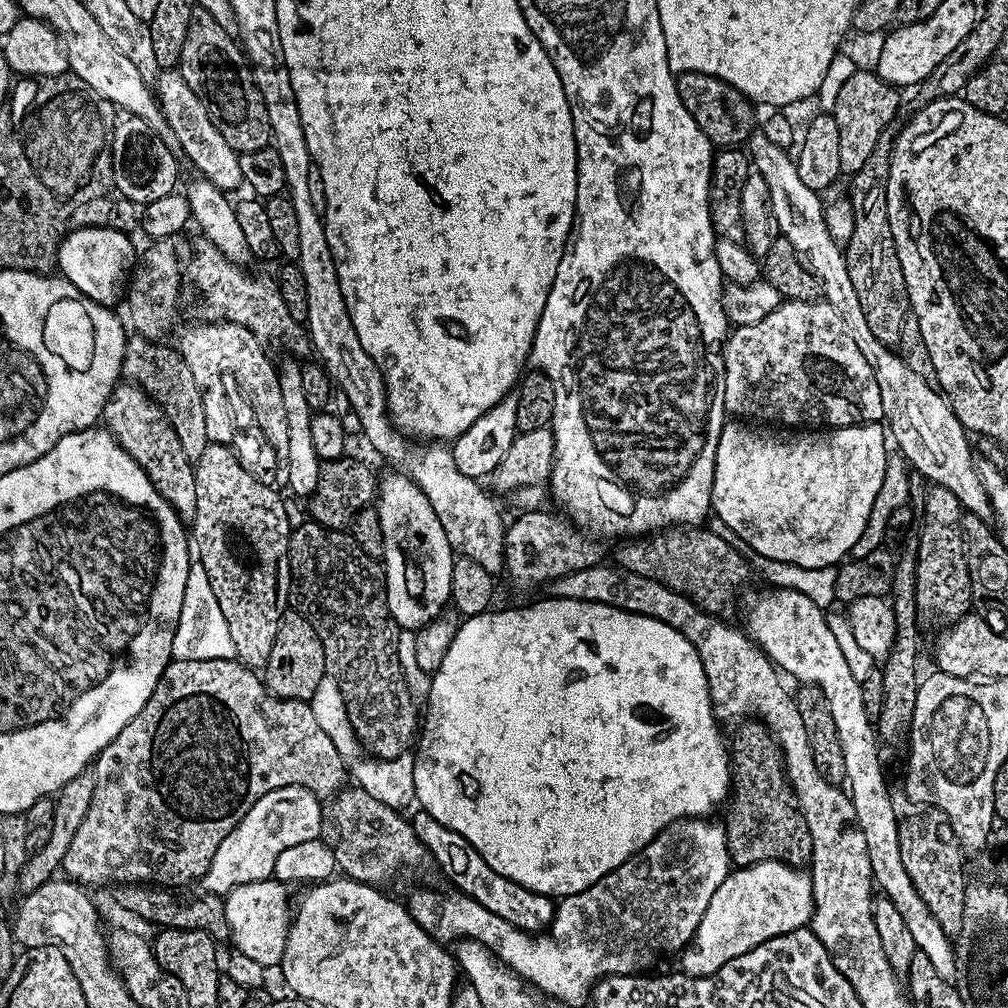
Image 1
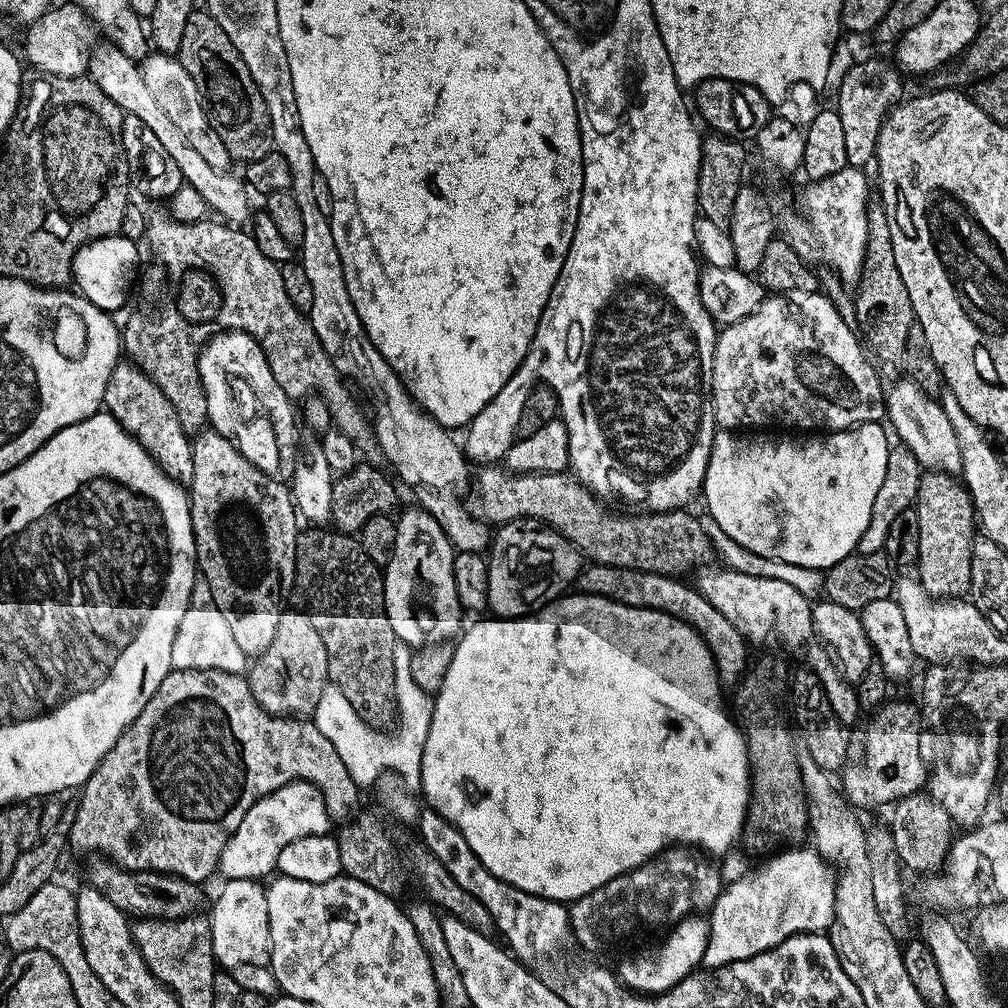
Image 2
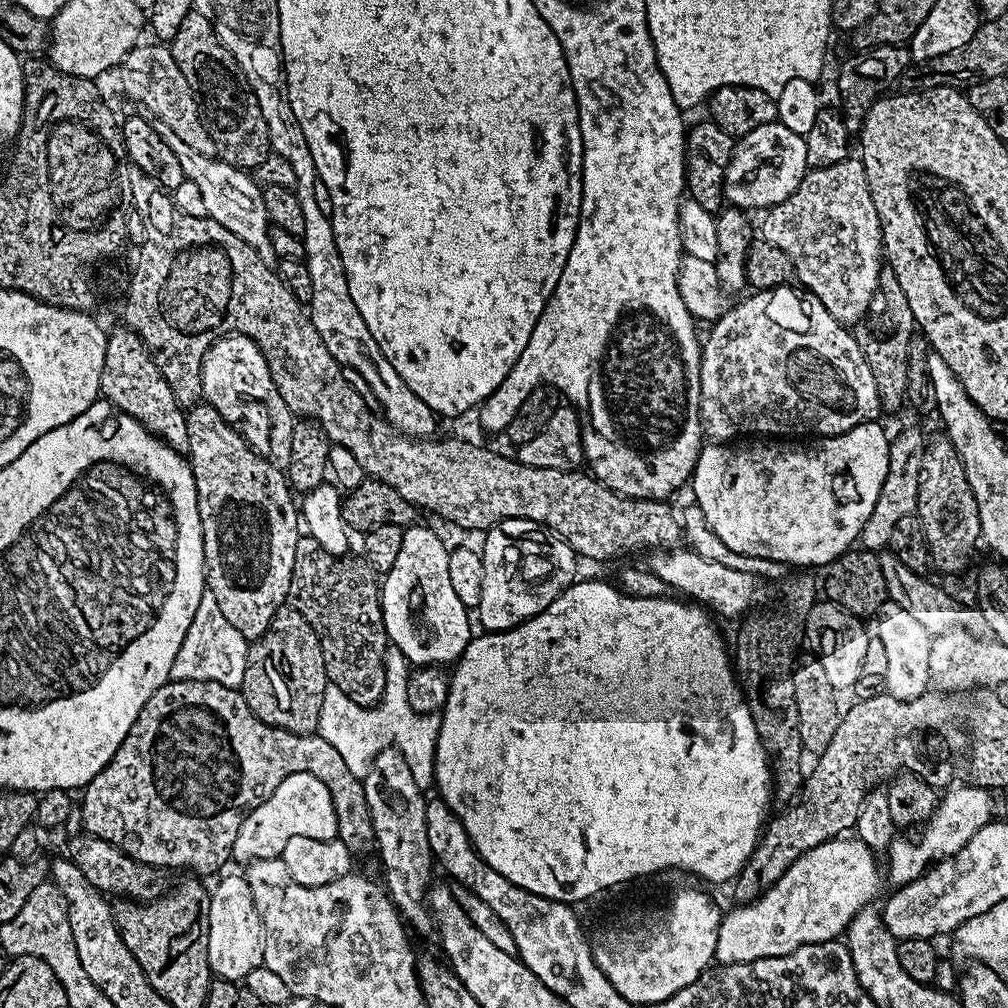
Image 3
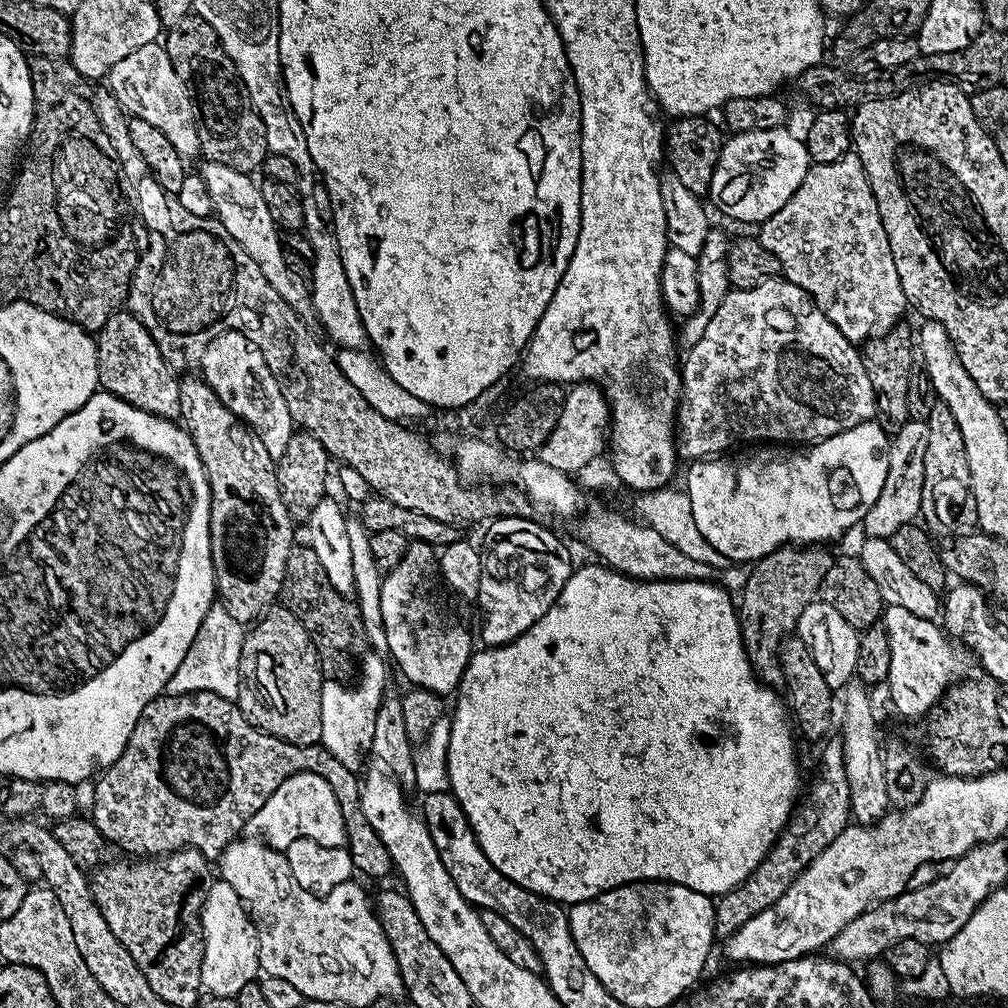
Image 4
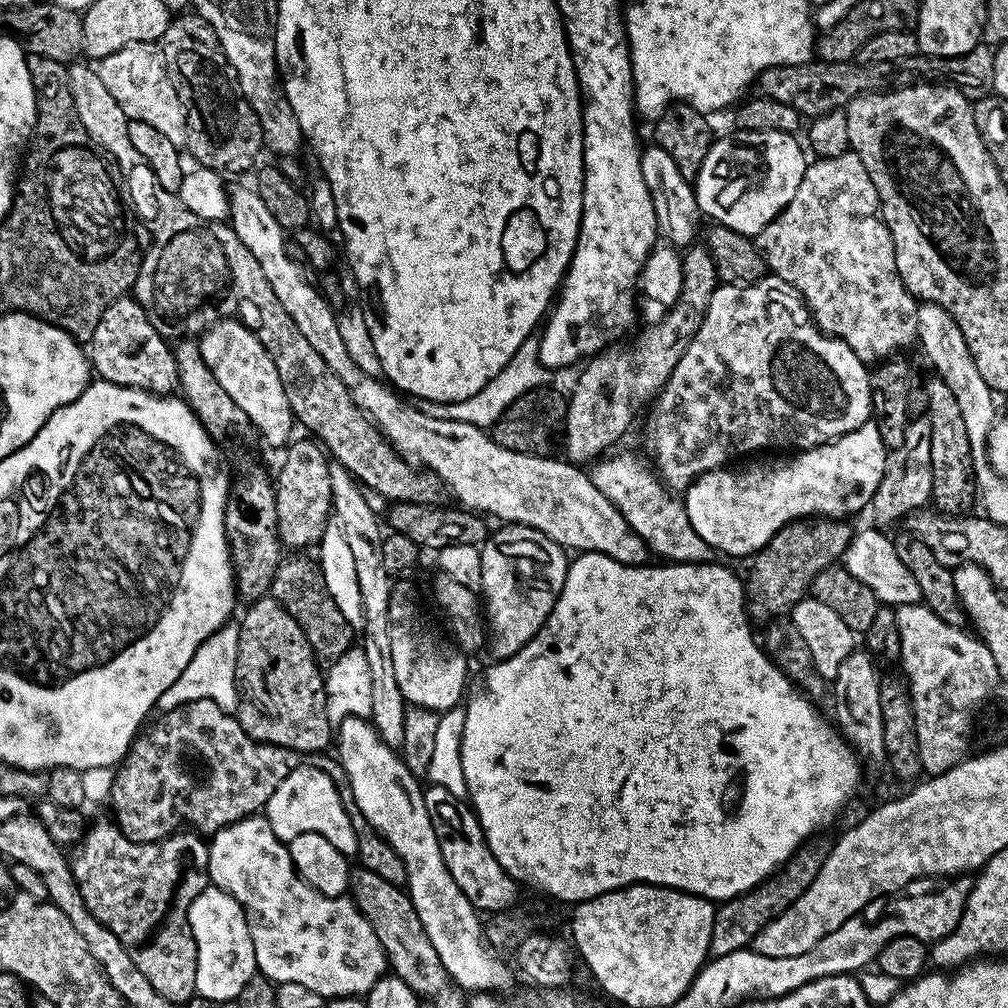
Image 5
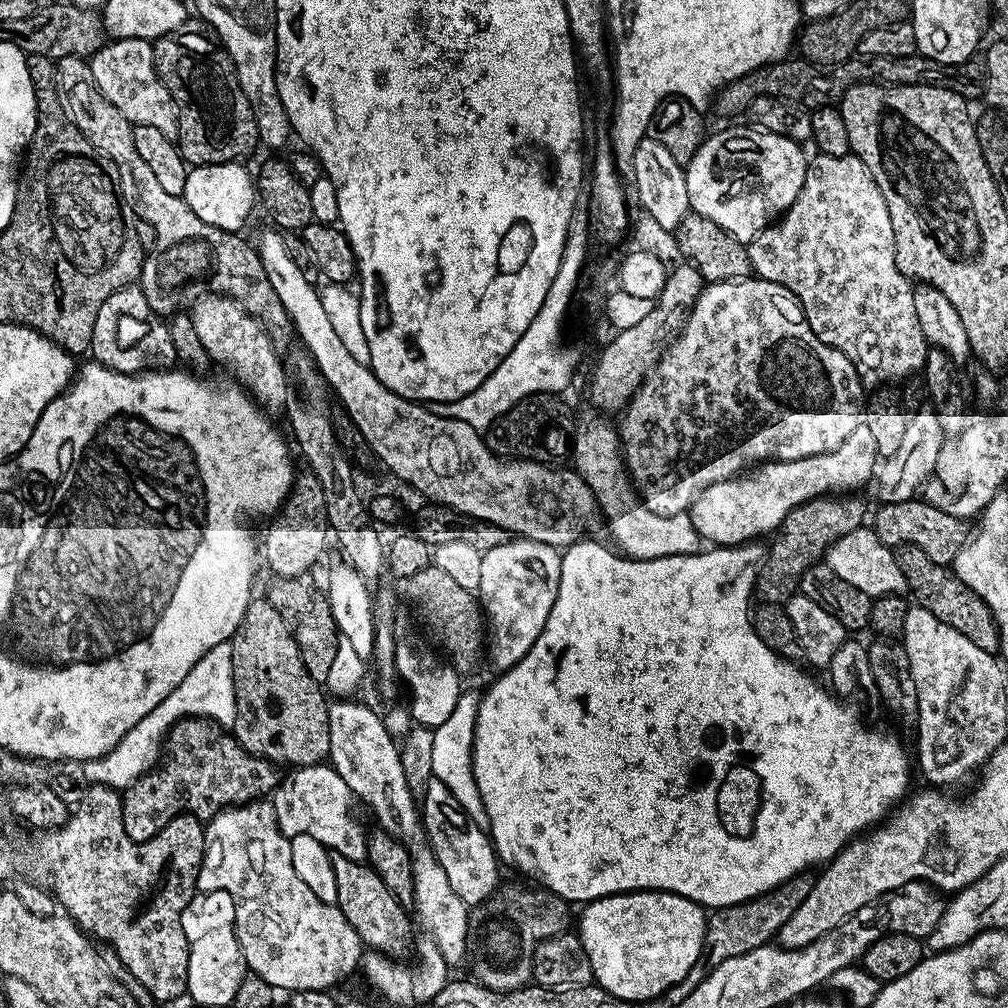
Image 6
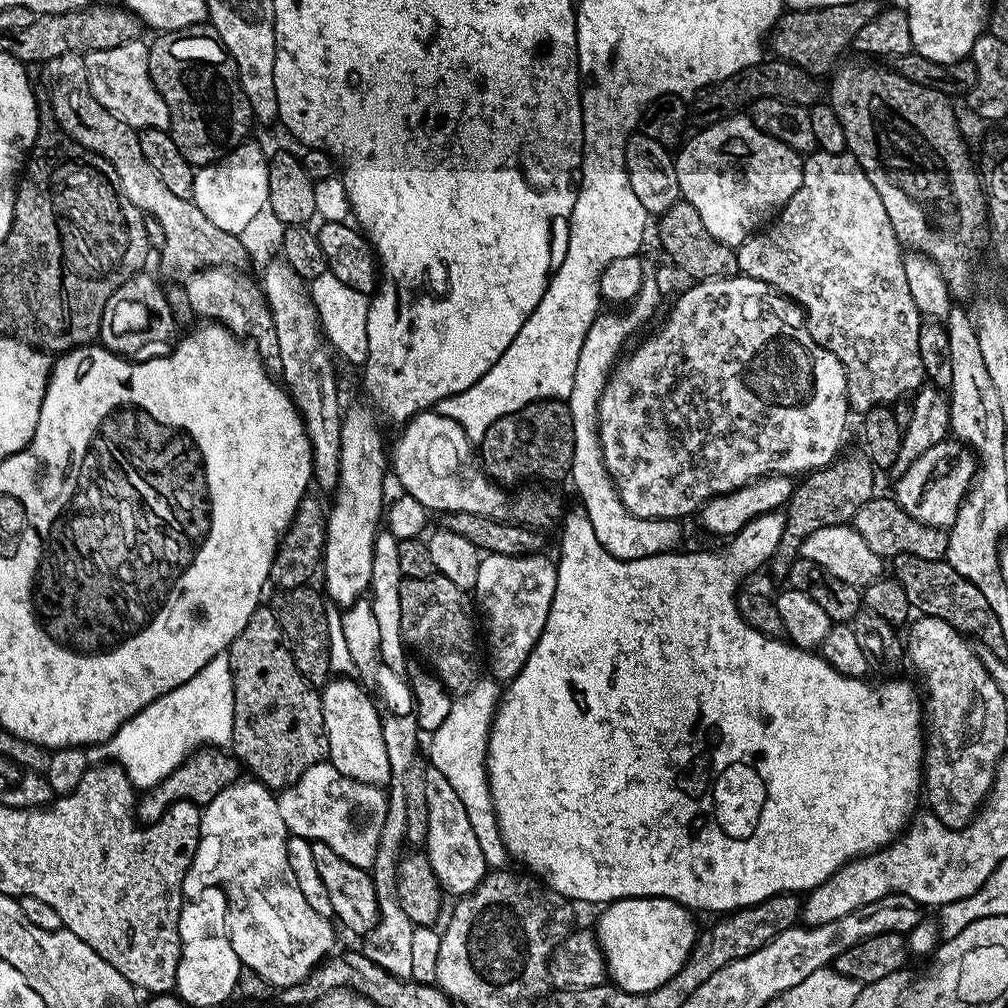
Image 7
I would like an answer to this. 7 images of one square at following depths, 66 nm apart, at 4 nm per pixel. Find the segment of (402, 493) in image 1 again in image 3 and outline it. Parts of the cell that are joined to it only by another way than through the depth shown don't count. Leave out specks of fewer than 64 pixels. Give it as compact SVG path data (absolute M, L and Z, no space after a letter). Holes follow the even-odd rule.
M409 526L404 529L404 537L402 538L402 551L398 553L398 559L394 561L394 566L390 569L382 580L380 589L380 609L384 615L384 629L388 635L391 647L402 650L402 654L407 658L409 665L412 666L452 666L460 659L460 656L466 650L466 646L472 641L474 629L468 621L470 609L461 602L458 594L454 594L454 585L450 583L450 562L448 561L449 545L444 545L444 540L432 528L420 528L421 526Z

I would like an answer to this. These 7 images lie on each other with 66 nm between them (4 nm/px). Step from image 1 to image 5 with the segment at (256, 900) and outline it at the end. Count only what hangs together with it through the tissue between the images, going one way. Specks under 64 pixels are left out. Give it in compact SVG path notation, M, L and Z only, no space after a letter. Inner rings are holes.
M209 886L190 902L188 925L196 943L196 995L225 1005L235 1001L242 986L258 972L244 907L224 889Z

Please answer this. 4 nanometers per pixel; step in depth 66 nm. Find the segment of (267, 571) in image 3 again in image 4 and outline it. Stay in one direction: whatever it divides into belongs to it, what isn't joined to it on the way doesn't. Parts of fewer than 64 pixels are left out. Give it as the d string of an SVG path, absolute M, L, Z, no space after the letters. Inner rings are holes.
M196 374L185 375L180 380L180 414L188 437L192 439L194 446L198 450L198 458L202 458L202 466L206 470L206 478L212 491L212 497L210 498L210 546L212 547L212 561L214 562L214 574L216 575L216 595L219 603L223 604L230 614L230 618L234 618L239 624L248 626L259 620L269 608L273 607L281 595L284 587L284 575L288 572L288 559L294 547L294 541L292 541L294 519L288 512L288 506L283 501L283 492L279 488L278 478L276 477L277 461L272 460L269 451L263 446L263 442L261 442L253 429L245 421L237 418L225 406L222 398L218 398L218 394L214 394L214 390L210 385L199 375L192 375Z

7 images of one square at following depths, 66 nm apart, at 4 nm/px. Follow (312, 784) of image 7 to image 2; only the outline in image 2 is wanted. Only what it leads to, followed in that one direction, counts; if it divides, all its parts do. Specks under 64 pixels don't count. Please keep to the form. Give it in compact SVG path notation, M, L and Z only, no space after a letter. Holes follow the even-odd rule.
M298 780L274 790L269 796L264 796L242 818L242 826L234 830L234 834L226 842L220 859L219 875L229 880L259 881L260 876L271 877L276 872L278 854L294 838L307 836L322 836L329 831L330 817L324 805L324 795L312 784Z

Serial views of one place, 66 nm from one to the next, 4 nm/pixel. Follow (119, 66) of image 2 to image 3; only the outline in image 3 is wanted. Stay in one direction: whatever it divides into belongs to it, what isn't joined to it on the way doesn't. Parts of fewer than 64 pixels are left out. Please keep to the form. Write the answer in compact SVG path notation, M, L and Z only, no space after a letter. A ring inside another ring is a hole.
M156 120L154 127L162 142L166 142L170 150L174 150L174 158L182 162L184 178L194 182L194 186L198 186L198 191L206 201L208 219L226 226L230 234L238 234L238 238L242 238L242 242L246 242L246 246L250 246L264 260L275 261L276 255L270 246L268 233L270 221L263 201L262 189L251 175L245 169L230 166L225 160L216 156L198 154L198 150L190 150L190 146L186 146L186 142L182 142L182 138L178 138L178 134L174 134L170 126L166 126L166 122Z

